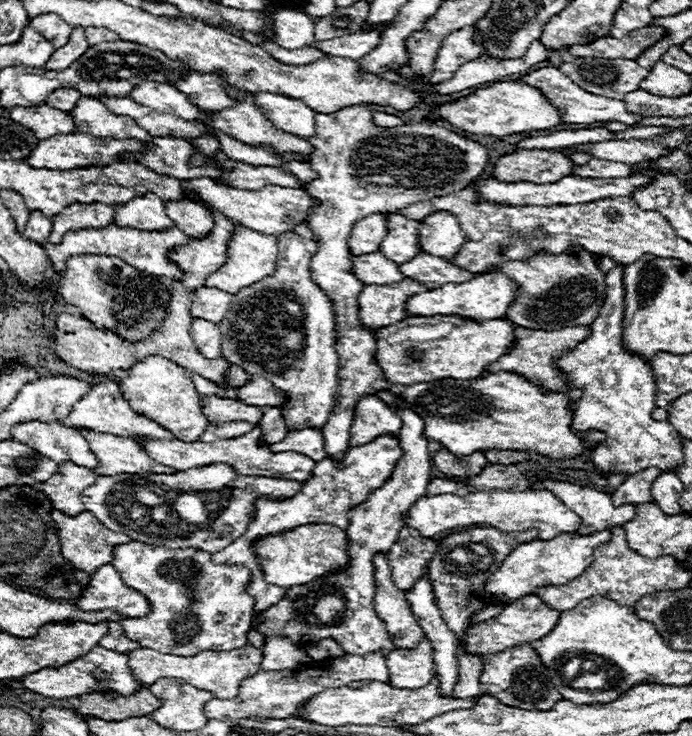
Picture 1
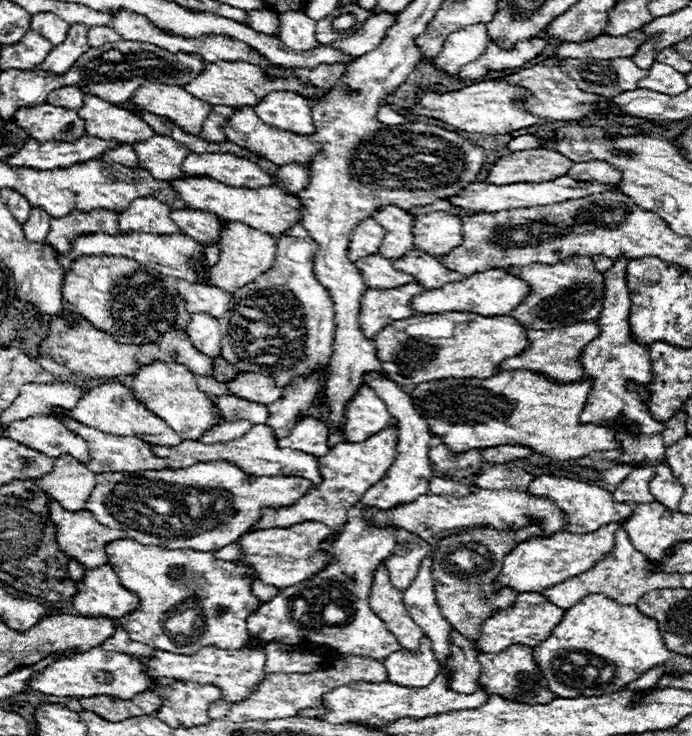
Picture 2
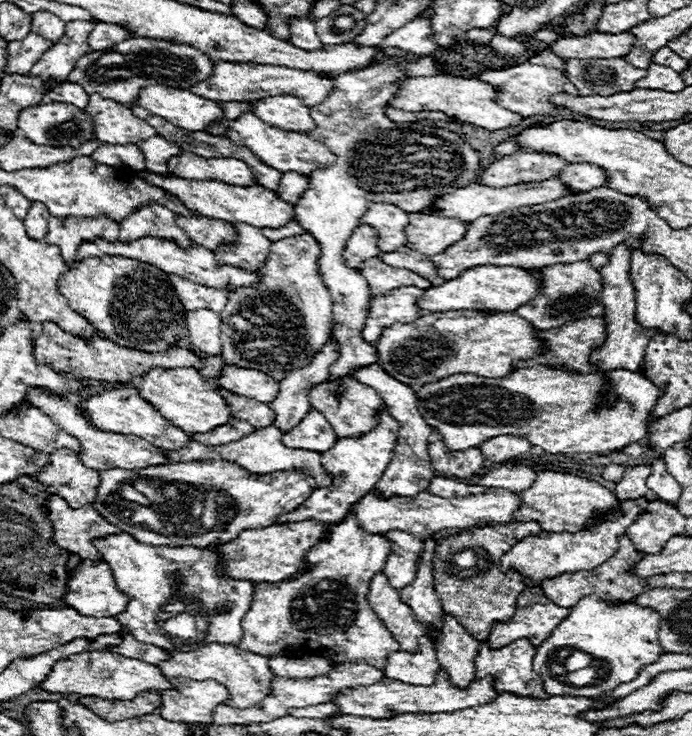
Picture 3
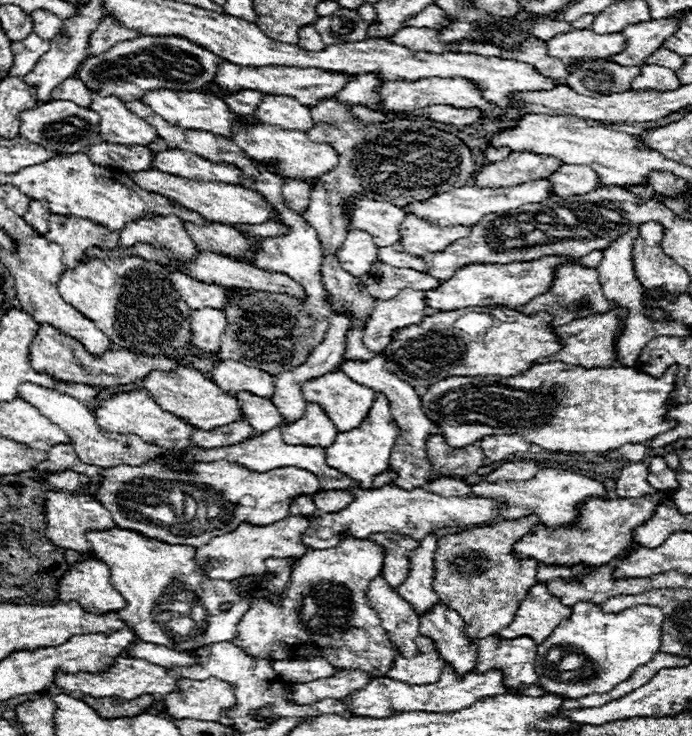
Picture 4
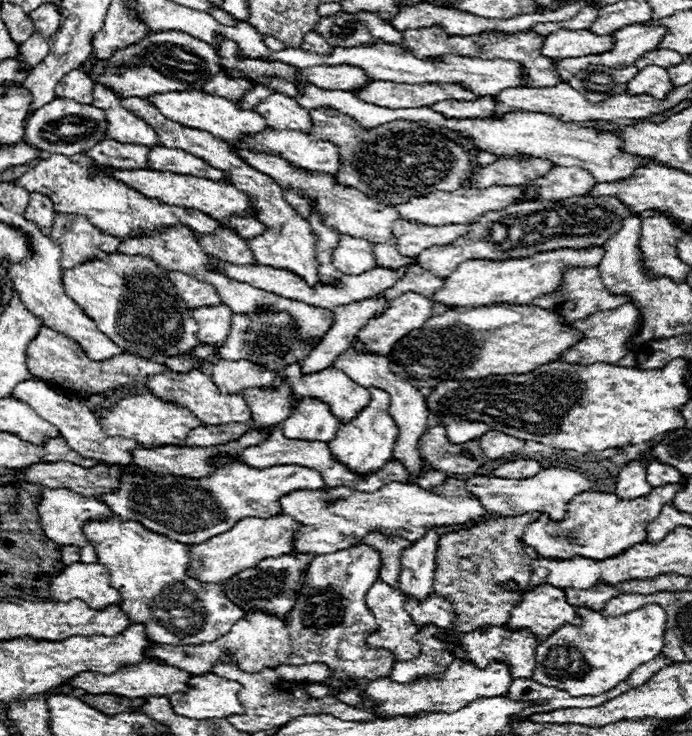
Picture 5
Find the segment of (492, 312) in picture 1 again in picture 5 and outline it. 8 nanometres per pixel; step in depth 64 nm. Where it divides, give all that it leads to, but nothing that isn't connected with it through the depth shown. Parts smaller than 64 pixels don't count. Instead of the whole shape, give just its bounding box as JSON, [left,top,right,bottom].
[430,246,604,308]

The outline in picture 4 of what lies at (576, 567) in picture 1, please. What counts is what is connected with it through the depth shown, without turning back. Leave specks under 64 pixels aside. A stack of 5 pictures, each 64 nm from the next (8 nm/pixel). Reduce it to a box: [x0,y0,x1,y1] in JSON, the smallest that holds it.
[514,494,666,566]

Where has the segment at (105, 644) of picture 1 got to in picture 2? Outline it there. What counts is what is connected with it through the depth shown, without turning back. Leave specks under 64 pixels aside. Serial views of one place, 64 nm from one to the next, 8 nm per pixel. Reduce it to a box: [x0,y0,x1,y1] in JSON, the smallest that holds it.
[102,624,154,656]

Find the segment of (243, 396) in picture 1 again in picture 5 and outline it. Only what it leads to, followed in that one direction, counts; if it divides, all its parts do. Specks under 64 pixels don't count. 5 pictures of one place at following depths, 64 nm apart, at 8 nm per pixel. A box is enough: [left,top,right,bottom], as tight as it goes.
[210,360,278,394]

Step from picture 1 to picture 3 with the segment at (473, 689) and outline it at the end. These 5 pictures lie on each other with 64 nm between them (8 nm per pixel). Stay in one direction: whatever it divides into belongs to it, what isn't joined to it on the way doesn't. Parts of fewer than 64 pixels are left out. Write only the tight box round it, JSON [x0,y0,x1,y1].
[436,616,480,688]

